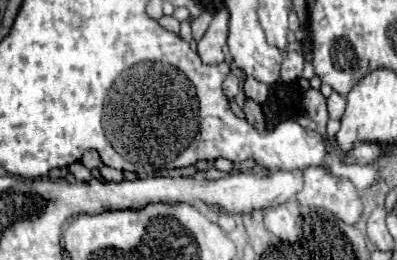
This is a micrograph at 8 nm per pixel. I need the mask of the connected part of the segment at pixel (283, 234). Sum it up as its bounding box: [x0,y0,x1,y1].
[264,204,302,244]

